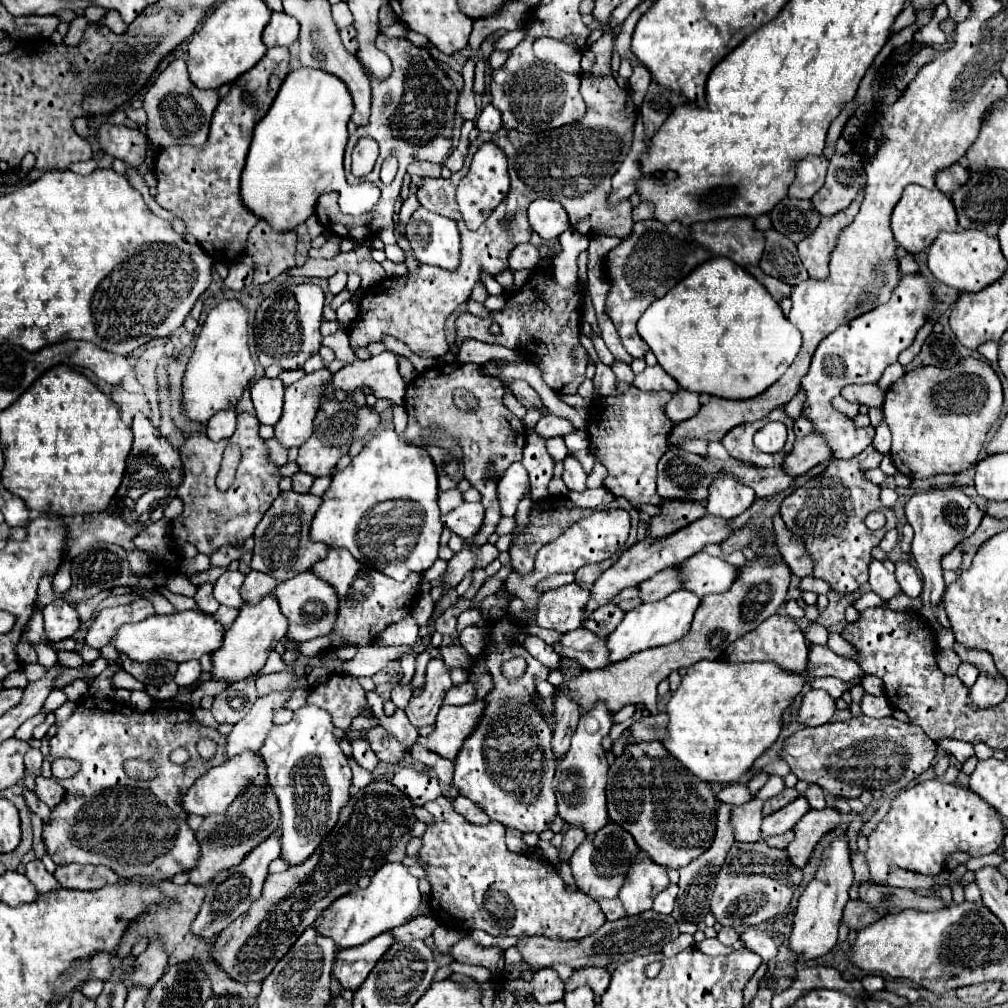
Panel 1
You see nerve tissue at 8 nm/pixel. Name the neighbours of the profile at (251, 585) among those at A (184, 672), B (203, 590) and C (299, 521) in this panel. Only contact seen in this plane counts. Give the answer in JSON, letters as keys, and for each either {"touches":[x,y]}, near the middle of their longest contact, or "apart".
{"A":"apart","B":"apart","C":{"touches":[267,573]}}

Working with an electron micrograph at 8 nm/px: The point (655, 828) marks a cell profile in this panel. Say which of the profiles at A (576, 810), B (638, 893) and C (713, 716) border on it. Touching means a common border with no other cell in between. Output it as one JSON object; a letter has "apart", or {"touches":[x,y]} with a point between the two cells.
{"A":{"touches":[605,794]},"B":{"touches":[651,858]},"C":{"touches":[684,765]}}

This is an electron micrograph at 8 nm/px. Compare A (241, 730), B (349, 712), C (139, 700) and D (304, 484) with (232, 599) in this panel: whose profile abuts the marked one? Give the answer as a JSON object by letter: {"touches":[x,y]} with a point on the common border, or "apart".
{"A":"apart","B":"apart","C":"apart","D":"apart"}

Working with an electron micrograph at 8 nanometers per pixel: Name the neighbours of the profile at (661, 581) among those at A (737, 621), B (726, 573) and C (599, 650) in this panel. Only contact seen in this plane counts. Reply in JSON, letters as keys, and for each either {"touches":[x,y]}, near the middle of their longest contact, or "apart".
{"A":"apart","B":{"touches":[679,576]},"C":"apart"}

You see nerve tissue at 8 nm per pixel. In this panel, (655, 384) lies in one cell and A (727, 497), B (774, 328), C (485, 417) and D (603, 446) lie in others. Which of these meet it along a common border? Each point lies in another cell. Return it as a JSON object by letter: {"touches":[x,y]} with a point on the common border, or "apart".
{"A":"apart","B":{"touches":[669,374]},"C":"apart","D":{"touches":[651,390]}}

